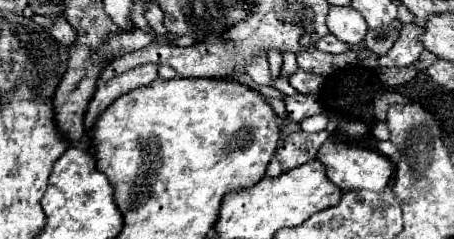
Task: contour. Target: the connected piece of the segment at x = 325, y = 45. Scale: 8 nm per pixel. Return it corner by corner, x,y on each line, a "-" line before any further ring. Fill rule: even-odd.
327,34
325,38
321,38
321,42
317,42
317,48
321,52
329,52
329,54
343,54
343,52
349,52
351,50
351,46
347,42
339,40
333,34

